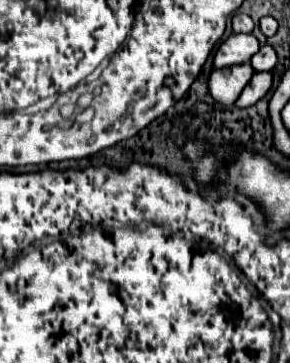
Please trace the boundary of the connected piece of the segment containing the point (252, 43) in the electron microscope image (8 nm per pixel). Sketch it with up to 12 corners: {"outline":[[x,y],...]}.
{"outline":[[232,34],[214,54],[214,68],[246,64],[260,48],[252,34]]}

